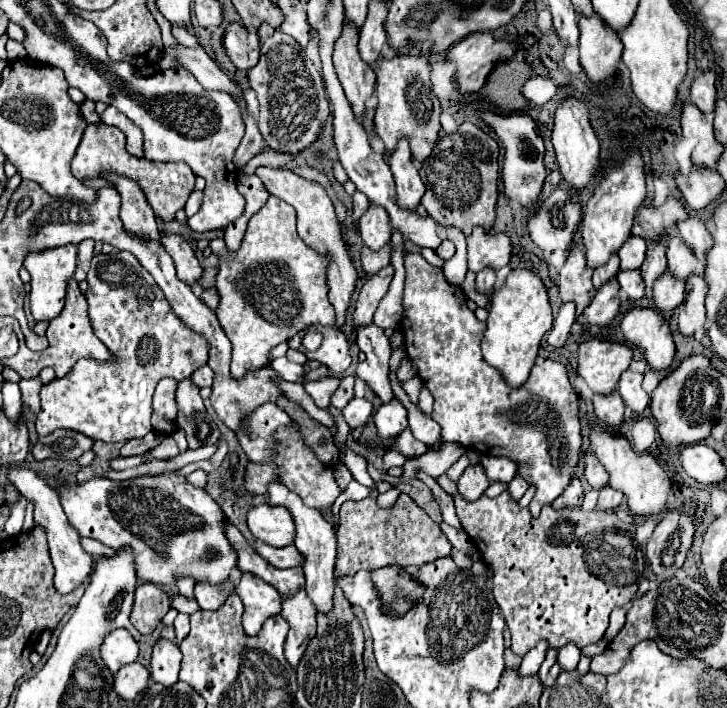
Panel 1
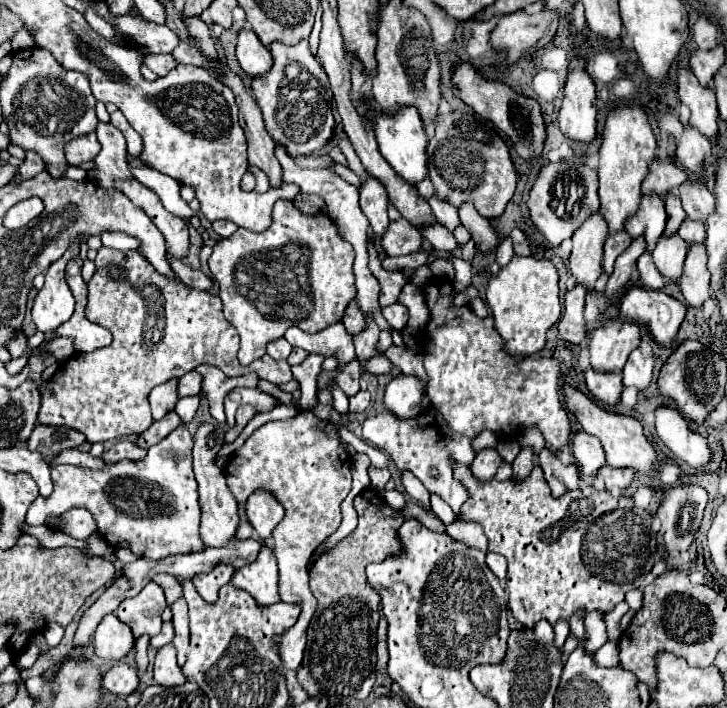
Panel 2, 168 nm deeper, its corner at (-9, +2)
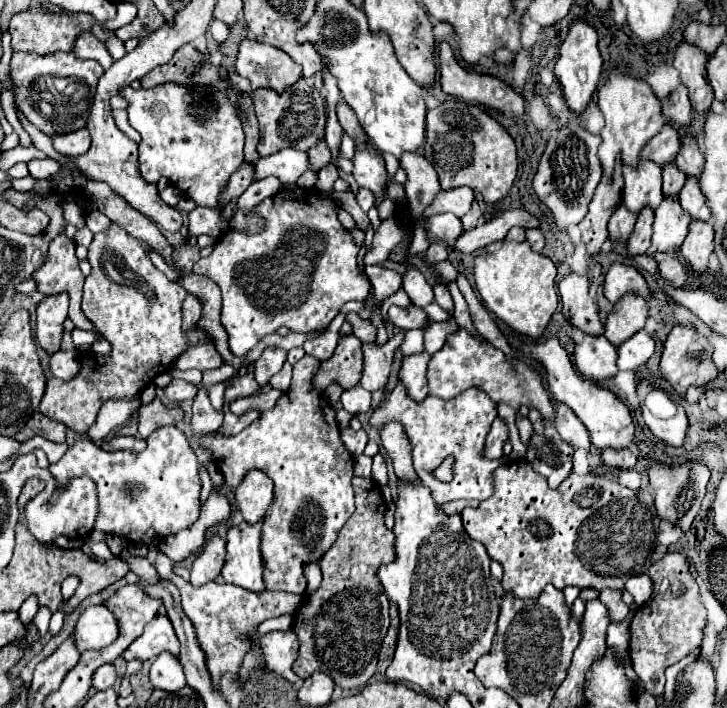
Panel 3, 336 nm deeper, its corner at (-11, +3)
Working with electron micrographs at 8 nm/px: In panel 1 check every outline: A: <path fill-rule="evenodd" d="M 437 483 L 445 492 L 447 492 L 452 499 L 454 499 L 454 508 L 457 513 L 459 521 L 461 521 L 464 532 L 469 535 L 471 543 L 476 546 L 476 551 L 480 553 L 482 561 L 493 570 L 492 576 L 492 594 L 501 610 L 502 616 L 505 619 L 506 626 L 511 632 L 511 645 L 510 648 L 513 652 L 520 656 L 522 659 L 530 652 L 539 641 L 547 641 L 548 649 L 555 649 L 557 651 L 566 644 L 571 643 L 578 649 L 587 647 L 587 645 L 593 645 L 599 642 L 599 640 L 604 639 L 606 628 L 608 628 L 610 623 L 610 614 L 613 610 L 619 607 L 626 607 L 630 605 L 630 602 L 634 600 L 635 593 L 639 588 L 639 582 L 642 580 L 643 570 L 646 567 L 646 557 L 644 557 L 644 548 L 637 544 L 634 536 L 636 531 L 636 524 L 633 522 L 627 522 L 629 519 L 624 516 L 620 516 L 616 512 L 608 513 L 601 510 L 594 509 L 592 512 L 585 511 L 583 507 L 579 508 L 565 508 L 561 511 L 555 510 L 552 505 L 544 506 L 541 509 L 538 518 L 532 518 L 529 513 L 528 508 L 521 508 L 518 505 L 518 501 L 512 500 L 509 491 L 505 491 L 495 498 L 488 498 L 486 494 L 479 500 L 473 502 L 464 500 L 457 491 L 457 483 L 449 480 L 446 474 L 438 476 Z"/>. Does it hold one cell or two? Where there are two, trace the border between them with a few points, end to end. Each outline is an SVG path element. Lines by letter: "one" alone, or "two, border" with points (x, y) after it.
A: one

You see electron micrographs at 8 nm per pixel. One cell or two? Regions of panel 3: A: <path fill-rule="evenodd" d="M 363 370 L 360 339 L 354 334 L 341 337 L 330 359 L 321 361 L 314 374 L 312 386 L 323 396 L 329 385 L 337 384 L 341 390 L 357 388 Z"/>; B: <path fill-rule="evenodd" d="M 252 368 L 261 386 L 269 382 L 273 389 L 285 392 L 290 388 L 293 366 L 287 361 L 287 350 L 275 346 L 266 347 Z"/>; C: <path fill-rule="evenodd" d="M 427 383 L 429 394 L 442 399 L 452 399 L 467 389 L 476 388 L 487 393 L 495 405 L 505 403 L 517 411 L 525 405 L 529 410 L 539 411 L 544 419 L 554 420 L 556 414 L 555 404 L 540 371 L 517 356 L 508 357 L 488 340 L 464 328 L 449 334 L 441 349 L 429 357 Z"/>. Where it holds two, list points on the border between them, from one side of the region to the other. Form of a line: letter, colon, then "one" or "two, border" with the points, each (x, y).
A: one
B: two, border (286, 360), (281, 369), (269, 379), (269, 382)
C: one

